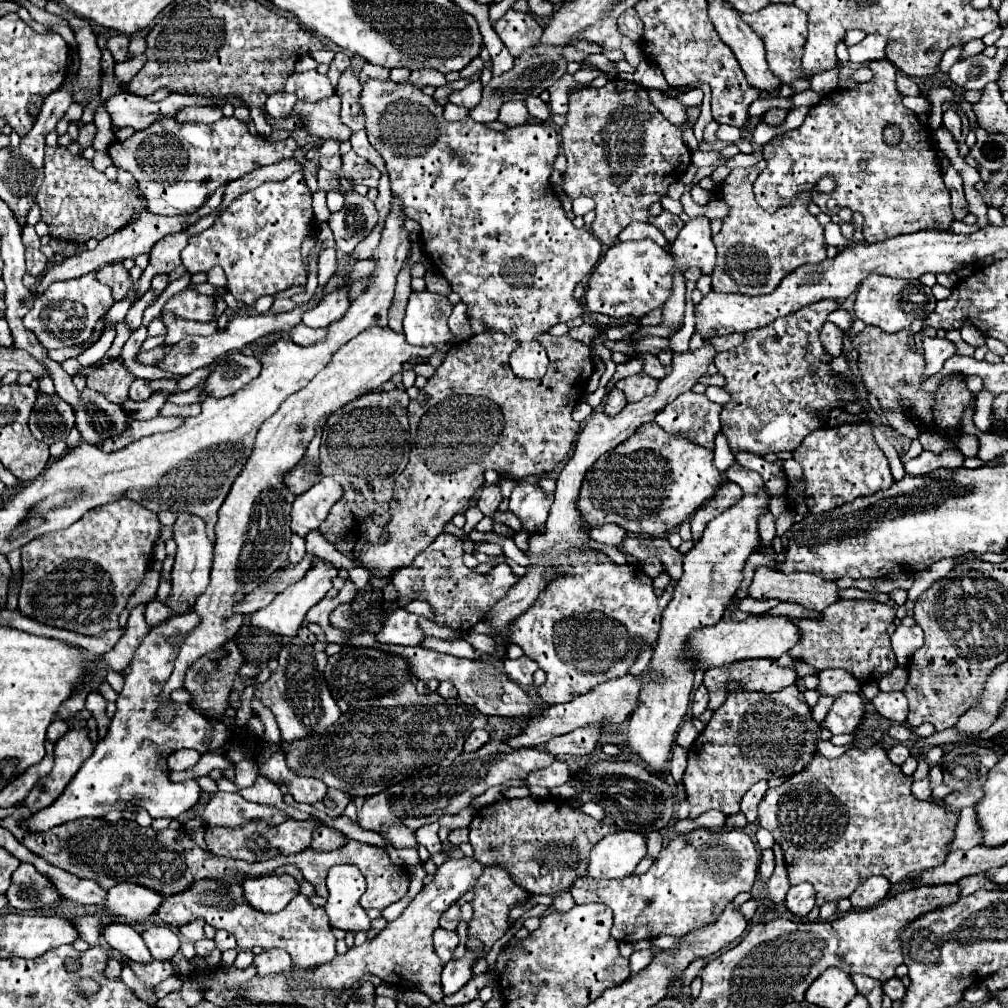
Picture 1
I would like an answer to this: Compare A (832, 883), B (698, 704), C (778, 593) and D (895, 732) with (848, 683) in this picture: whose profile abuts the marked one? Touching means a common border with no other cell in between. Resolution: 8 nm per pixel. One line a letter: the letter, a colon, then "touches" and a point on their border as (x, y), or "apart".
A: apart
B: apart
C: apart
D: apart

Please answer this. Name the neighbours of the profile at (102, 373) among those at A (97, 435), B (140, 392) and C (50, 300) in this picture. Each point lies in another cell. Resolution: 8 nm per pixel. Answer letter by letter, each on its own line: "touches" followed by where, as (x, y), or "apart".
A: touches (103, 396)
B: touches (128, 389)
C: apart

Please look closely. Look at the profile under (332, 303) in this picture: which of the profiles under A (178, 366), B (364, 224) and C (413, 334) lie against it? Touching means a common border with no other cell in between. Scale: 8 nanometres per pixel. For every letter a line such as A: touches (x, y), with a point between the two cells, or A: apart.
A: touches (306, 311)
B: apart
C: apart

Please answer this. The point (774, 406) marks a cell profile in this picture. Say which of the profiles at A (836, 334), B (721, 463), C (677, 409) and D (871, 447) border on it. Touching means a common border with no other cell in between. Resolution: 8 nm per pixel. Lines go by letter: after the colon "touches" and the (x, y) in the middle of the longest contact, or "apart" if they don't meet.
A: touches (822, 344)
B: touches (727, 442)
C: touches (719, 419)
D: touches (808, 434)

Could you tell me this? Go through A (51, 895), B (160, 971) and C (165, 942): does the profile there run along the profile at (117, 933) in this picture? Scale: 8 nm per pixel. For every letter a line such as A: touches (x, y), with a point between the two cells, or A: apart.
A: apart
B: touches (139, 961)
C: touches (146, 945)

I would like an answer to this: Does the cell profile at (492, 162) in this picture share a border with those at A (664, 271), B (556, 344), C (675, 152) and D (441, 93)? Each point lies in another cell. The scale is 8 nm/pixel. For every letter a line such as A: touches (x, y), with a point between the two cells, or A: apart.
A: touches (593, 269)
B: touches (516, 346)
C: touches (595, 235)
D: touches (436, 102)

